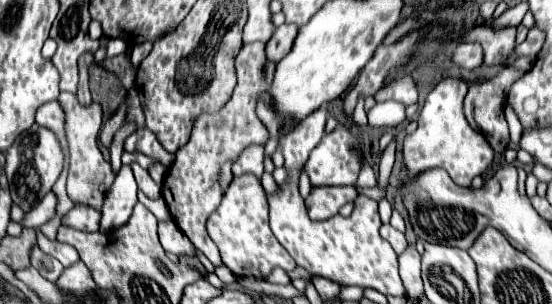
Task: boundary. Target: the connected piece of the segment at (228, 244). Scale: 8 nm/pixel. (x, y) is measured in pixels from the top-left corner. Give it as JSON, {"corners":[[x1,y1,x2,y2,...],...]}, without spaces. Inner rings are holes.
{"corners":[[244,174,232,180,230,188,222,198,222,204,218,206,216,212,210,214,206,230,214,240,214,244,218,246,222,262,236,276,252,276,266,280,274,266,280,266,286,272,292,272,296,268,296,262,290,258,290,254,286,254,286,250,280,246,280,242,276,240,276,236,268,226,266,194,260,186,260,180,252,174]]}

